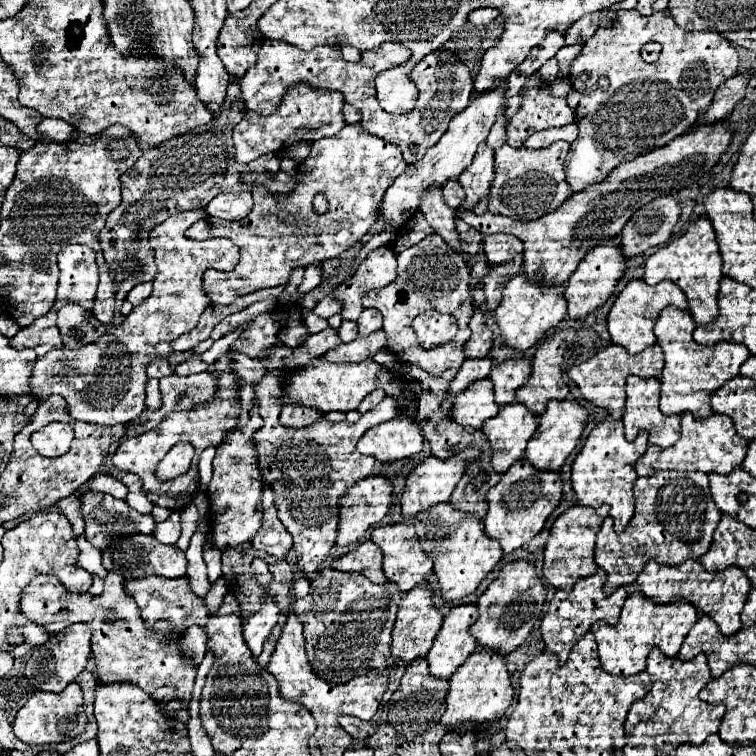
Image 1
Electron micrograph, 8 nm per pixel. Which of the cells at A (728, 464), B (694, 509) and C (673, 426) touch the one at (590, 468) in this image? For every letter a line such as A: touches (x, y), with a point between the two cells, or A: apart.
A: touches (638, 459)
B: touches (633, 513)
C: touches (636, 436)

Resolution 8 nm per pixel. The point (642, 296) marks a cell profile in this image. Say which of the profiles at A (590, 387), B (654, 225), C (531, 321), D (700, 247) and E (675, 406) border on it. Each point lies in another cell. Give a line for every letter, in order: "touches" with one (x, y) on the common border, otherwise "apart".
A: touches (628, 351)
B: apart
C: apart
D: touches (673, 284)
E: touches (659, 317)

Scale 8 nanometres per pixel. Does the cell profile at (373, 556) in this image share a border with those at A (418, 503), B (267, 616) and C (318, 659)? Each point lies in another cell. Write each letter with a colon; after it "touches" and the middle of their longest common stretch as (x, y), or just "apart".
A: apart
B: apart
C: touches (358, 573)

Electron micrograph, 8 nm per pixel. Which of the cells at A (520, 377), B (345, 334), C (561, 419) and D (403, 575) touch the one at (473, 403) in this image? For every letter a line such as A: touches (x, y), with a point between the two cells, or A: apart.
A: touches (493, 391)
B: apart
C: apart
D: apart

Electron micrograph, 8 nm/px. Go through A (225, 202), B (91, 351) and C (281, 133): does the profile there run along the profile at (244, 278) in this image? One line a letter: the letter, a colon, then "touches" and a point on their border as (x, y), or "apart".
A: touches (237, 219)
B: touches (212, 269)
C: touches (329, 135)

